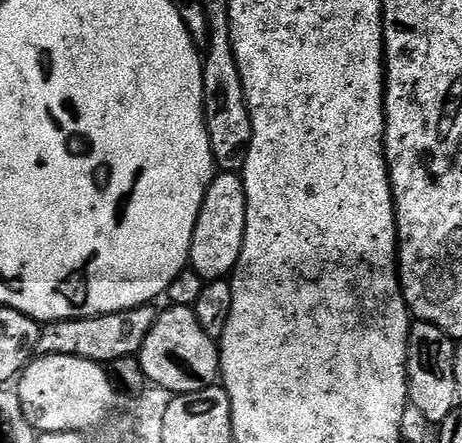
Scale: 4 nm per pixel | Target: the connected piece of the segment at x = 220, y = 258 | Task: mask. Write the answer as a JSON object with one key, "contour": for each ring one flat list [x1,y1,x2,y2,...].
{"contour":[[218,172,204,194,190,247,189,267,205,282,225,280,233,273,244,246,247,214,248,202,241,175,236,172]]}

